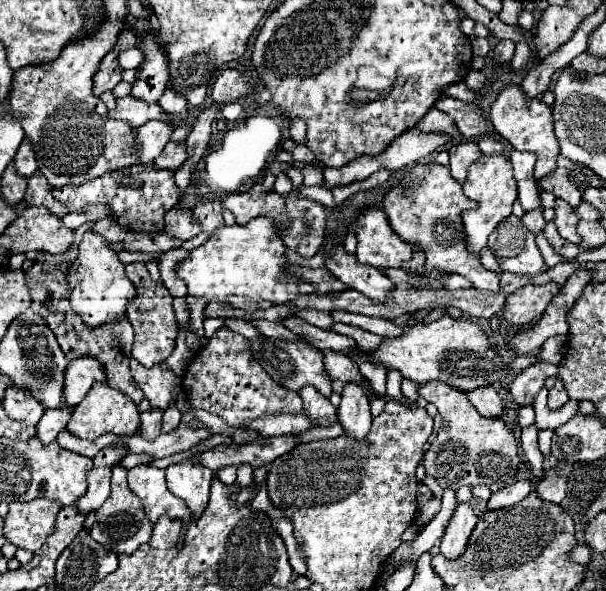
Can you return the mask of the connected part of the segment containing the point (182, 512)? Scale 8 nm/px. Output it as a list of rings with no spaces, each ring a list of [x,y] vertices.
[[[136,465],[128,469],[128,485],[142,499],[146,515],[152,523],[158,521],[160,515],[168,515],[170,519],[180,519],[184,525],[190,521],[190,509],[182,499],[170,495],[164,479],[164,471],[154,465]]]

